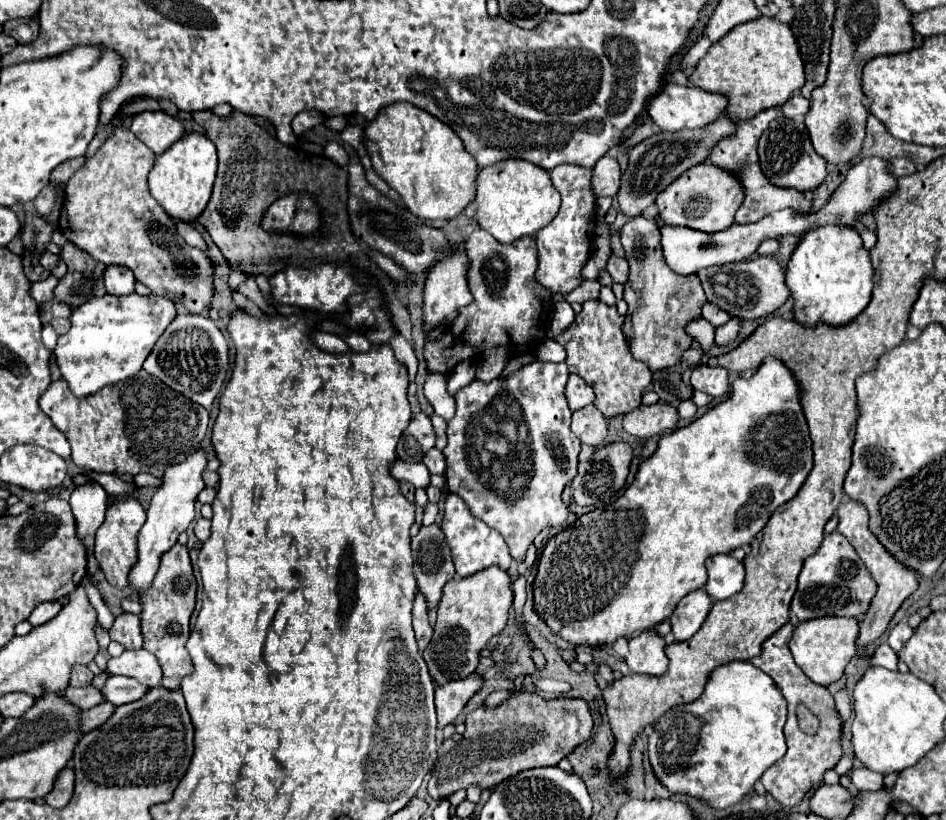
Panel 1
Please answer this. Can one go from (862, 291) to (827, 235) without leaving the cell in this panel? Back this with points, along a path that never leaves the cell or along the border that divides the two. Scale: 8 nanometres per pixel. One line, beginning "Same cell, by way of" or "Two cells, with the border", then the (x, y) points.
Same cell, by way of (863, 290), (865, 281), (838, 255)

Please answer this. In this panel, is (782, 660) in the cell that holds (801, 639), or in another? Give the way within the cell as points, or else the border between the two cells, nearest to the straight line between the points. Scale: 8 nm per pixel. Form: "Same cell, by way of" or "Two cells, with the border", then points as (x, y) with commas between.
Two cells, with the border (796, 622), (792, 638), (790, 638), (790, 643), (788, 644), (790, 652), (796, 664), (814, 684), (826, 687)

